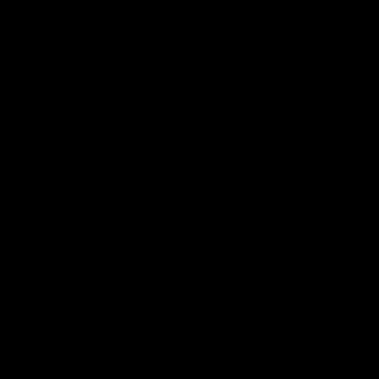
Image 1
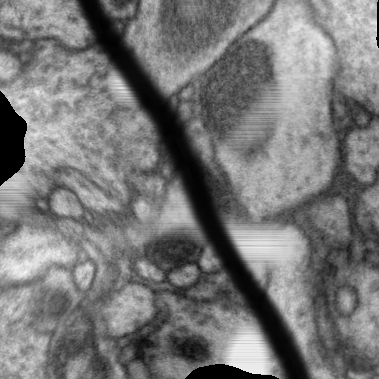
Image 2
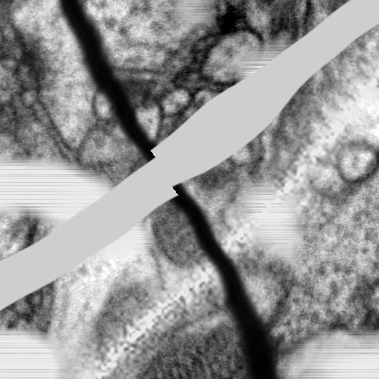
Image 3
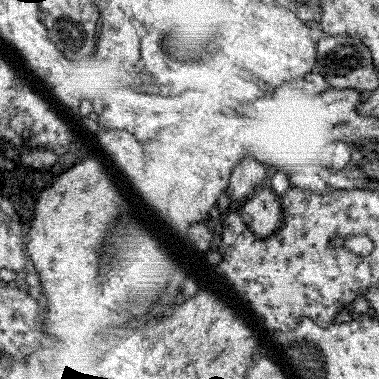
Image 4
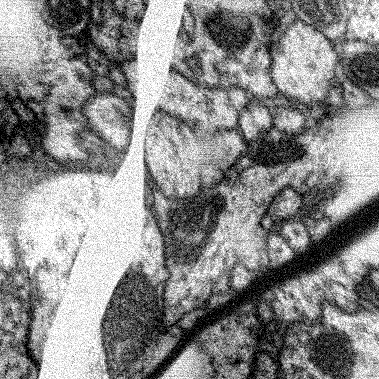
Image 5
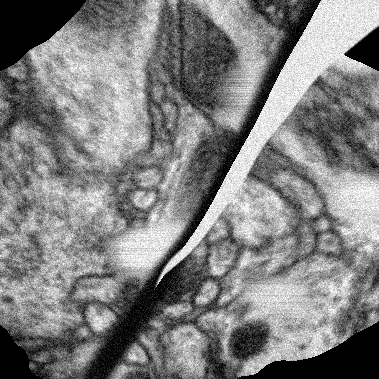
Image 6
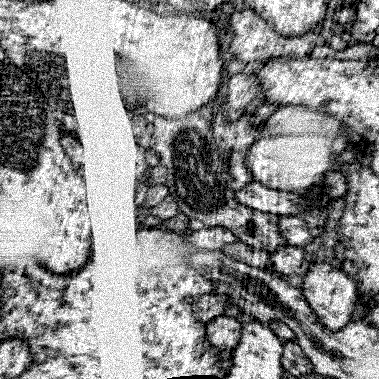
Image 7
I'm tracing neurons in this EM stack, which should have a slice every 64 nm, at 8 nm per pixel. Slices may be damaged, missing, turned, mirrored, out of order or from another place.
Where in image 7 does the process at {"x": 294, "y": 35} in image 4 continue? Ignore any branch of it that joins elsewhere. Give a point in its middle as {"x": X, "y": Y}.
{"x": 331, "y": 295}

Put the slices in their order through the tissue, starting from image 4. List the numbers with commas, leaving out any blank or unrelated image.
4, 5, 6, 2, 3, 7

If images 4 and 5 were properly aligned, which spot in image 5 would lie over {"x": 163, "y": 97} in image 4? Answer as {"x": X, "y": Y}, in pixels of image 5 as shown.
{"x": 213, "y": 92}

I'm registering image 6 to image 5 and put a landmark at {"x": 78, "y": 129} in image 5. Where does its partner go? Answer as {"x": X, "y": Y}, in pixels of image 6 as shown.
{"x": 303, "y": 171}

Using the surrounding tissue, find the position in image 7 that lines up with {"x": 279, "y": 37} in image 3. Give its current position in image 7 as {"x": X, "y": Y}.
{"x": 334, "y": 349}

